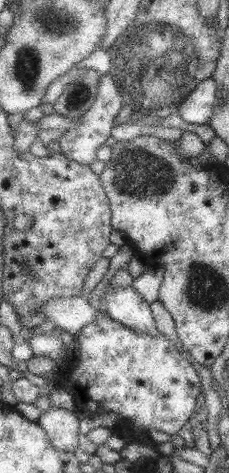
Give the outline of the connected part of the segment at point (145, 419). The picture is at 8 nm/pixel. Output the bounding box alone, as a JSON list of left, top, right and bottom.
[58,315,202,435]

